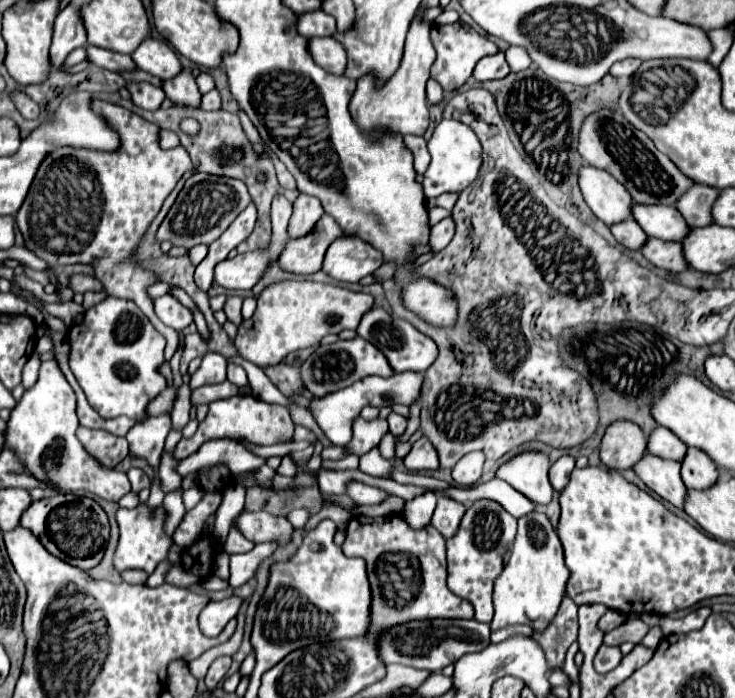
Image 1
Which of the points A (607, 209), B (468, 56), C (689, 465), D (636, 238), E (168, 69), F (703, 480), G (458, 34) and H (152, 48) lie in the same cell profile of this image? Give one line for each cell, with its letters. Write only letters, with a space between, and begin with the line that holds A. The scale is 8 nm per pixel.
A
B G
C F
D
E H

